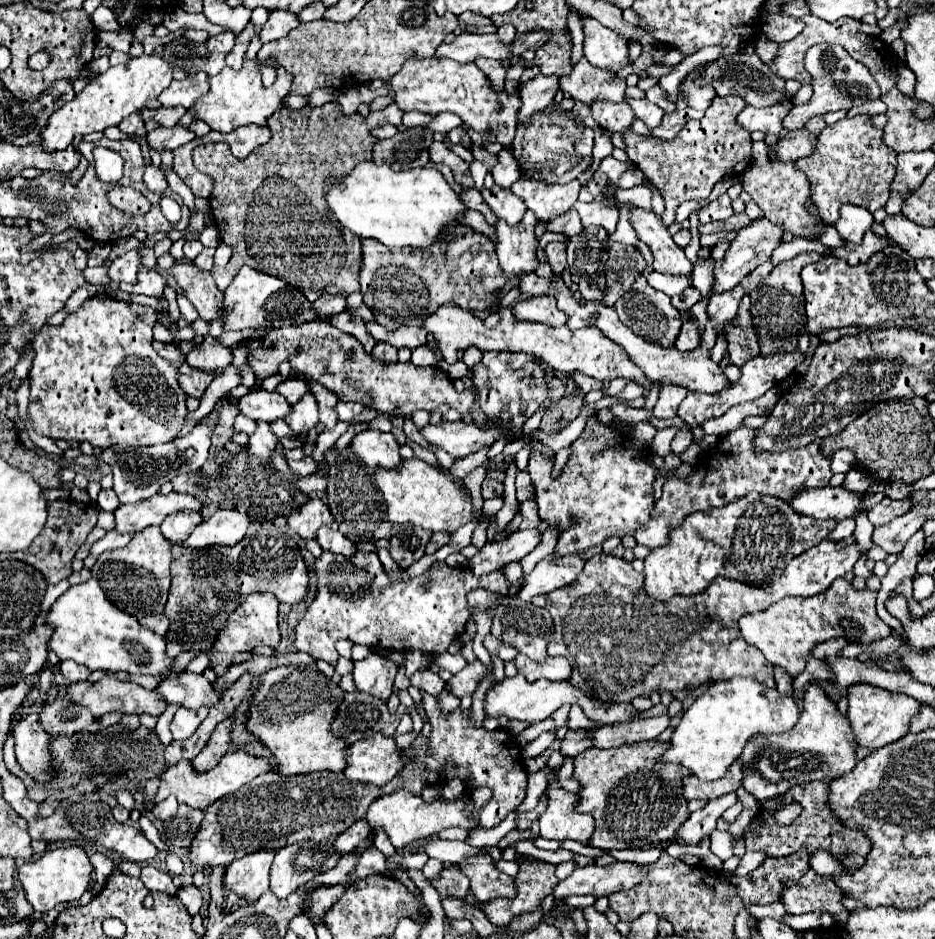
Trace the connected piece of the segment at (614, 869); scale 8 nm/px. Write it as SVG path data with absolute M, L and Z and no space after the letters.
M617 862L607 868L591 864L585 868L577 868L569 878L561 880L553 890L553 896L555 900L569 898L573 894L591 894L599 898L619 890L629 890L639 882L641 874L639 864L635 862Z

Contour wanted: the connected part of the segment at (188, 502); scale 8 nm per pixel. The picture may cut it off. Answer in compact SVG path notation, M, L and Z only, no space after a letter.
M171 492L167 496L155 494L149 500L135 502L135 504L121 504L115 508L115 532L129 532L135 534L143 530L145 526L151 524L161 524L163 518L171 512L181 512L181 510L201 510L201 502L193 496L187 494L177 494Z

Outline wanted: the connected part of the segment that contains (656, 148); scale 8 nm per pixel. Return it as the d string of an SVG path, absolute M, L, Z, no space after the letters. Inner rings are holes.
M717 96L705 110L705 116L701 120L687 120L673 140L639 136L631 128L623 132L629 160L649 180L653 180L653 184L665 196L665 214L661 216L665 226L673 224L677 204L683 200L707 198L719 180L741 174L751 164L751 134L743 130L743 126L739 126L735 120L743 106L745 102L739 96Z

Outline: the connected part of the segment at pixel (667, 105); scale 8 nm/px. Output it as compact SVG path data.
M659 84L647 90L647 100L653 104L659 104L663 108L663 112L675 112L675 102L671 102L667 98L667 92Z

